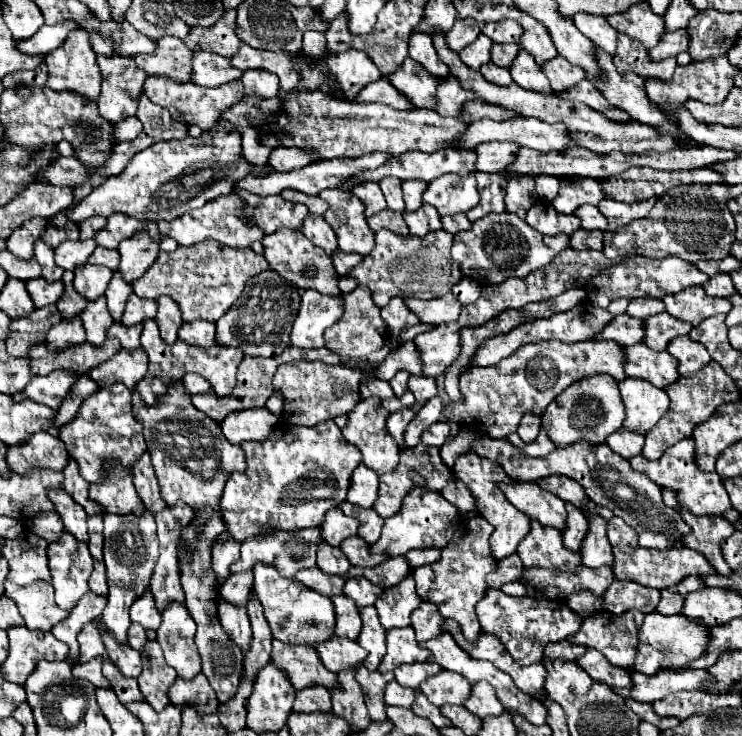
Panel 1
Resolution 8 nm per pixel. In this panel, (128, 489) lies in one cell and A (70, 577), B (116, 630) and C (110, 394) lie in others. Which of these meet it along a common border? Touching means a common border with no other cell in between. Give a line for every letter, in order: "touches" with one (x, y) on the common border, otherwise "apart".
A: apart
B: touches (126, 515)
C: touches (101, 480)

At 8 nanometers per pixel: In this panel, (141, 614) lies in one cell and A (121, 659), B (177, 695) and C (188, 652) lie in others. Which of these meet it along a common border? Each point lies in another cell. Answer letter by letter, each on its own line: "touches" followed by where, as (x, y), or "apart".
A: apart
B: apart
C: touches (160, 621)

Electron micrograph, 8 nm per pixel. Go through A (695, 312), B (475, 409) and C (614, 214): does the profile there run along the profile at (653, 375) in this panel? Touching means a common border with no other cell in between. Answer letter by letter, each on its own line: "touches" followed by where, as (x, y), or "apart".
A: apart
B: touches (625, 362)
C: apart

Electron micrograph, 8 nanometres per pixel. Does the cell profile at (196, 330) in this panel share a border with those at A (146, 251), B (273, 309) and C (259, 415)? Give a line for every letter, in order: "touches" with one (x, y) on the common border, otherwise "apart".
A: apart
B: touches (216, 334)
C: apart

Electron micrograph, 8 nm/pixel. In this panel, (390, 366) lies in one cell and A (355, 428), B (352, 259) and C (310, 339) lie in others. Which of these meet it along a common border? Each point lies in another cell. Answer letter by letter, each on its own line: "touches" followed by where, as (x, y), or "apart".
A: apart
B: apart
C: apart

